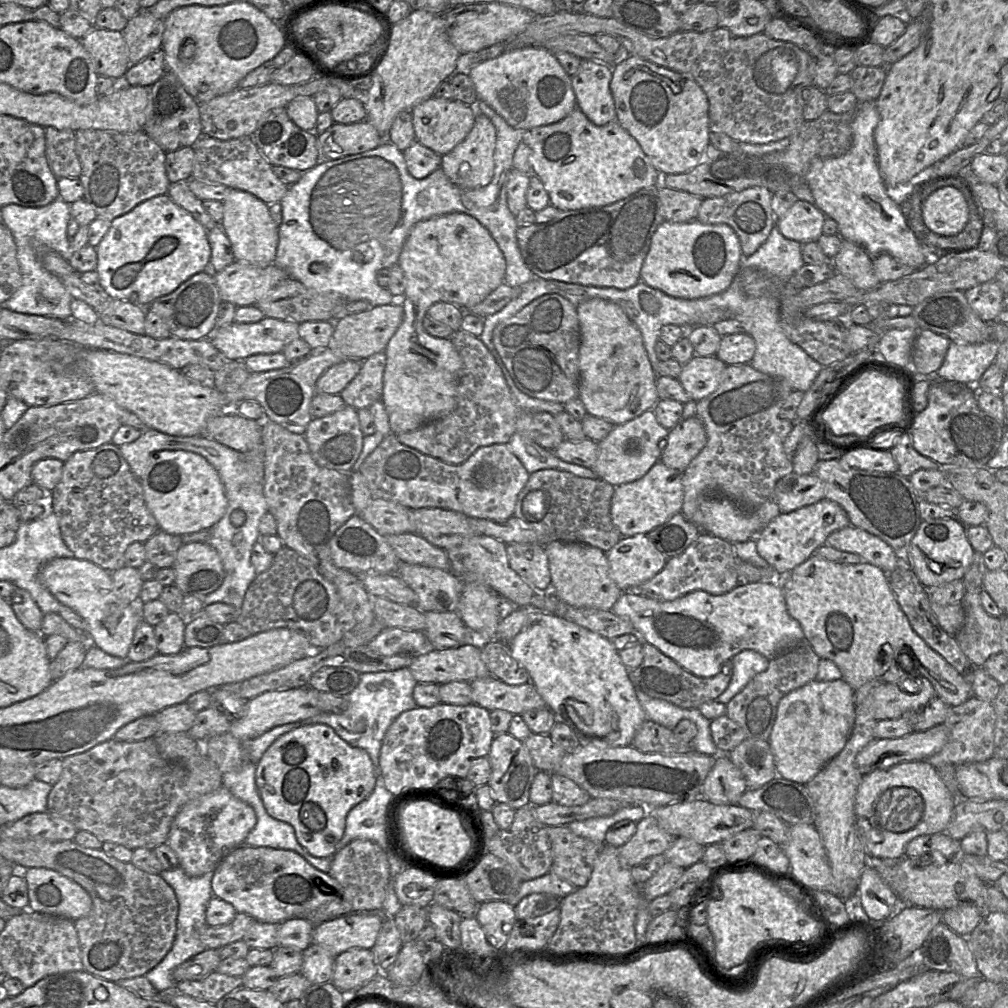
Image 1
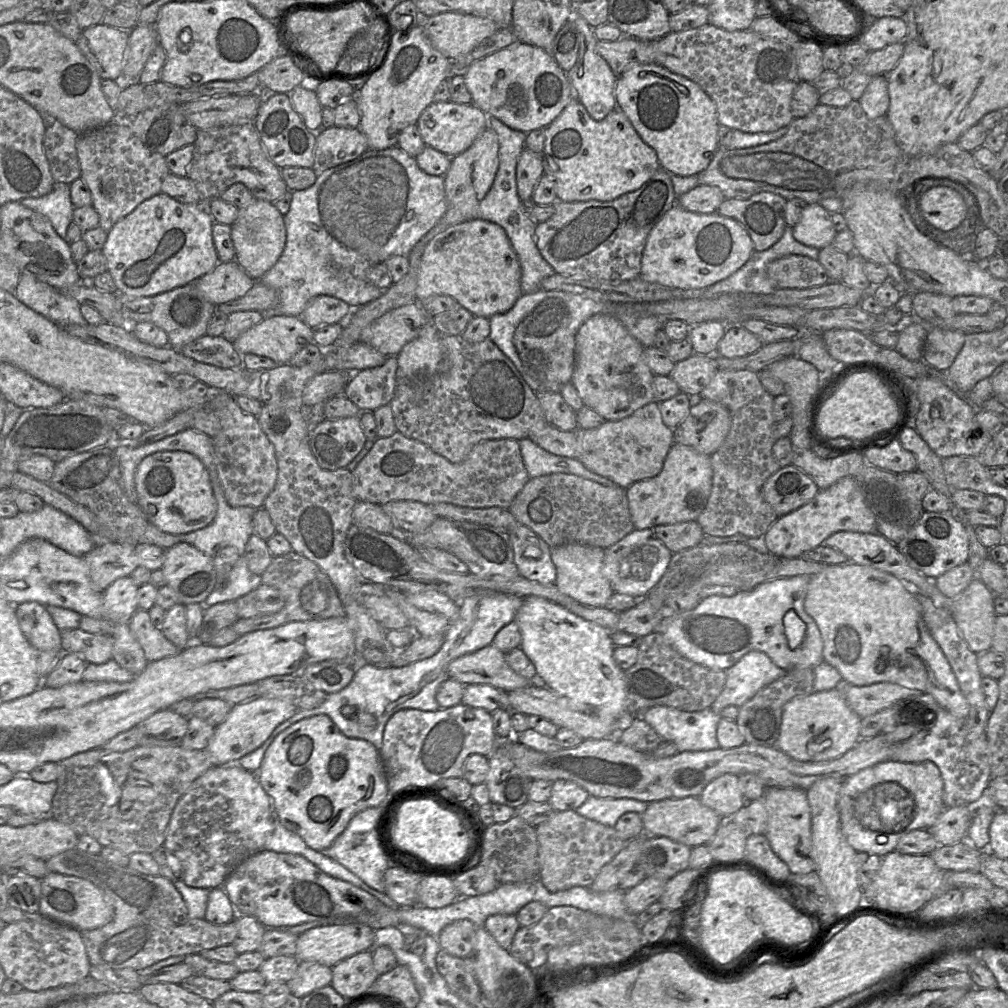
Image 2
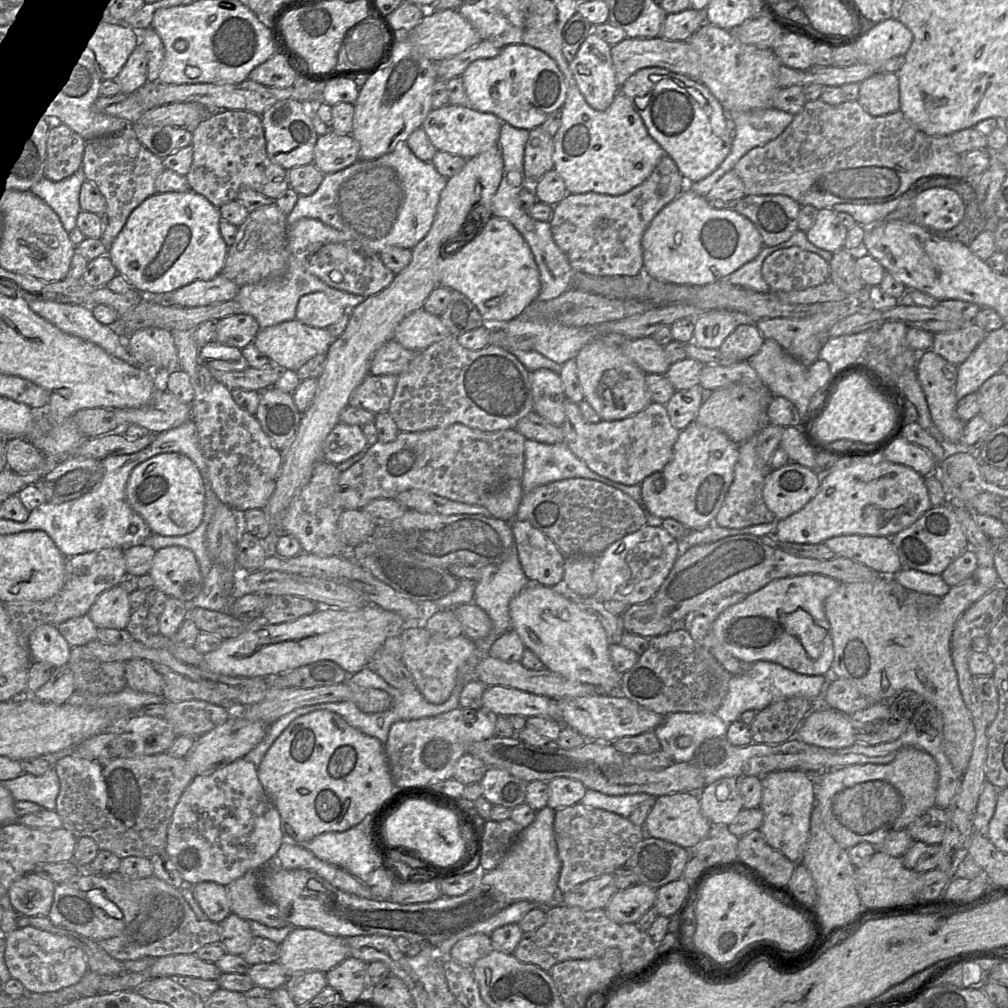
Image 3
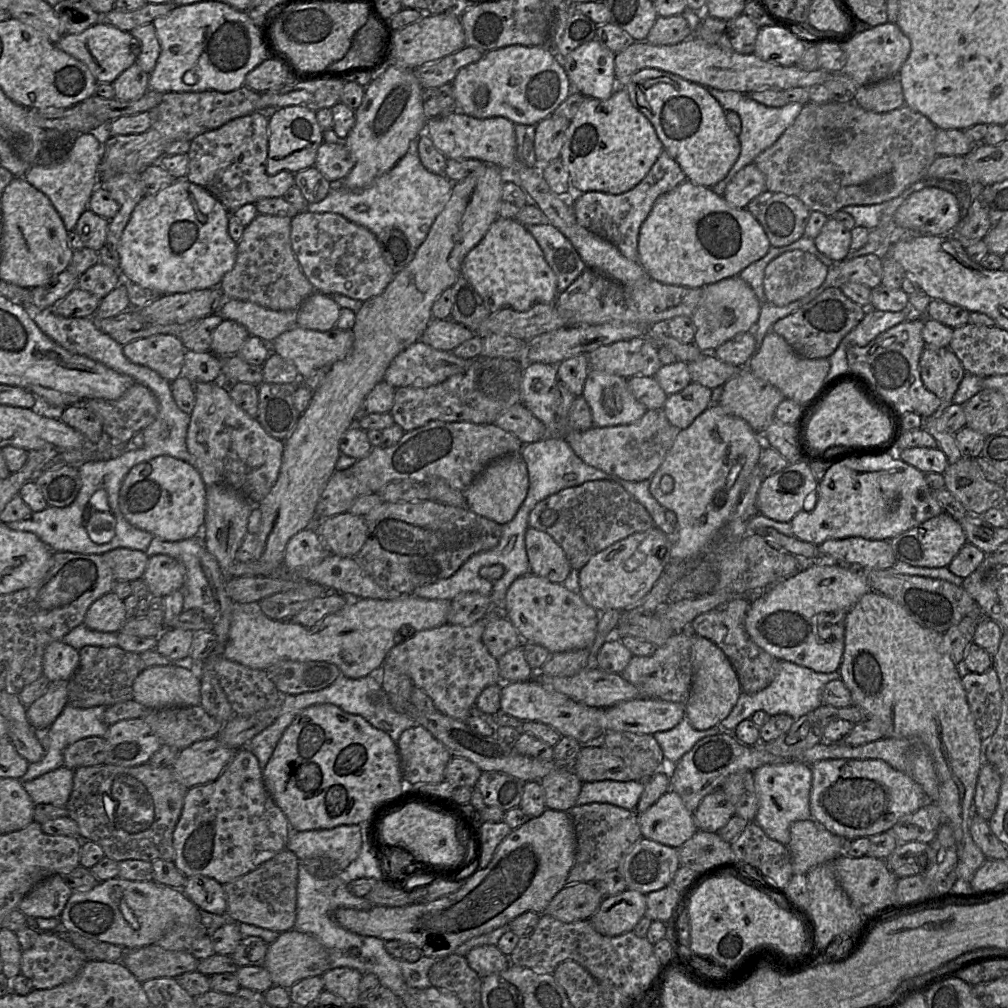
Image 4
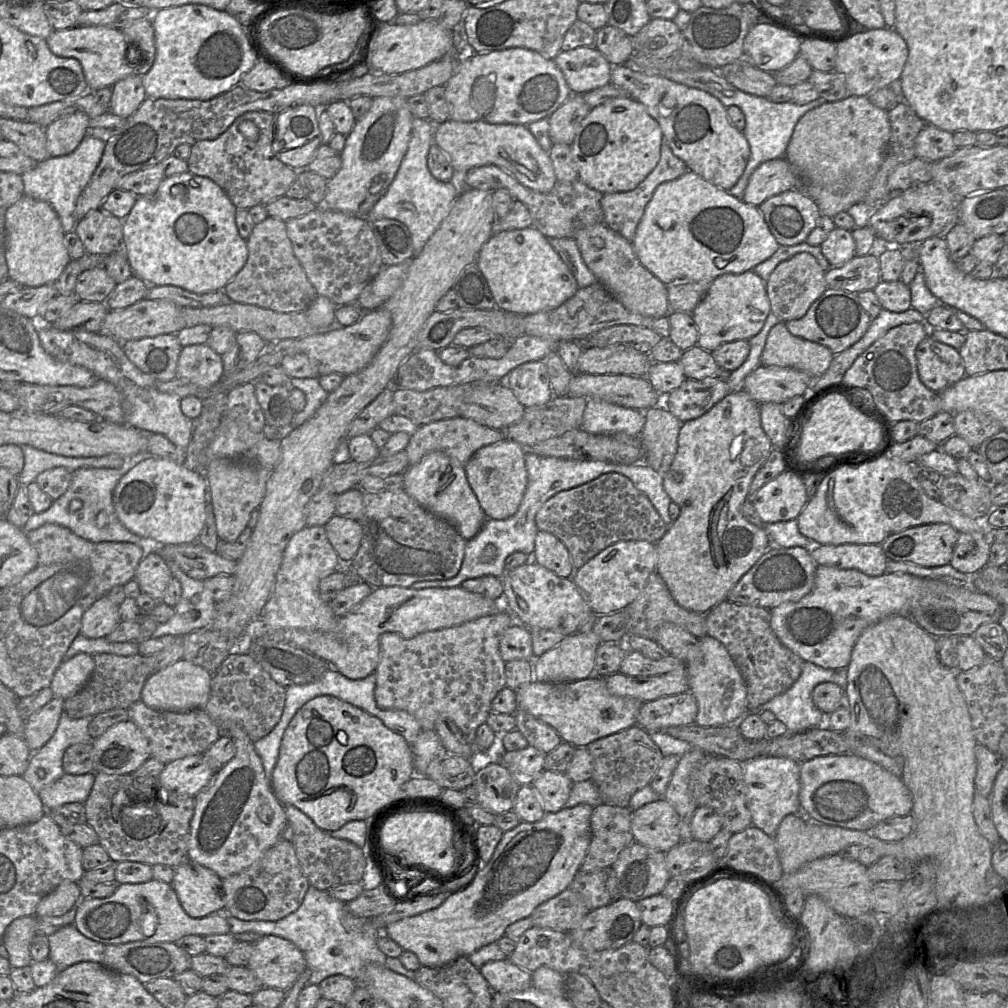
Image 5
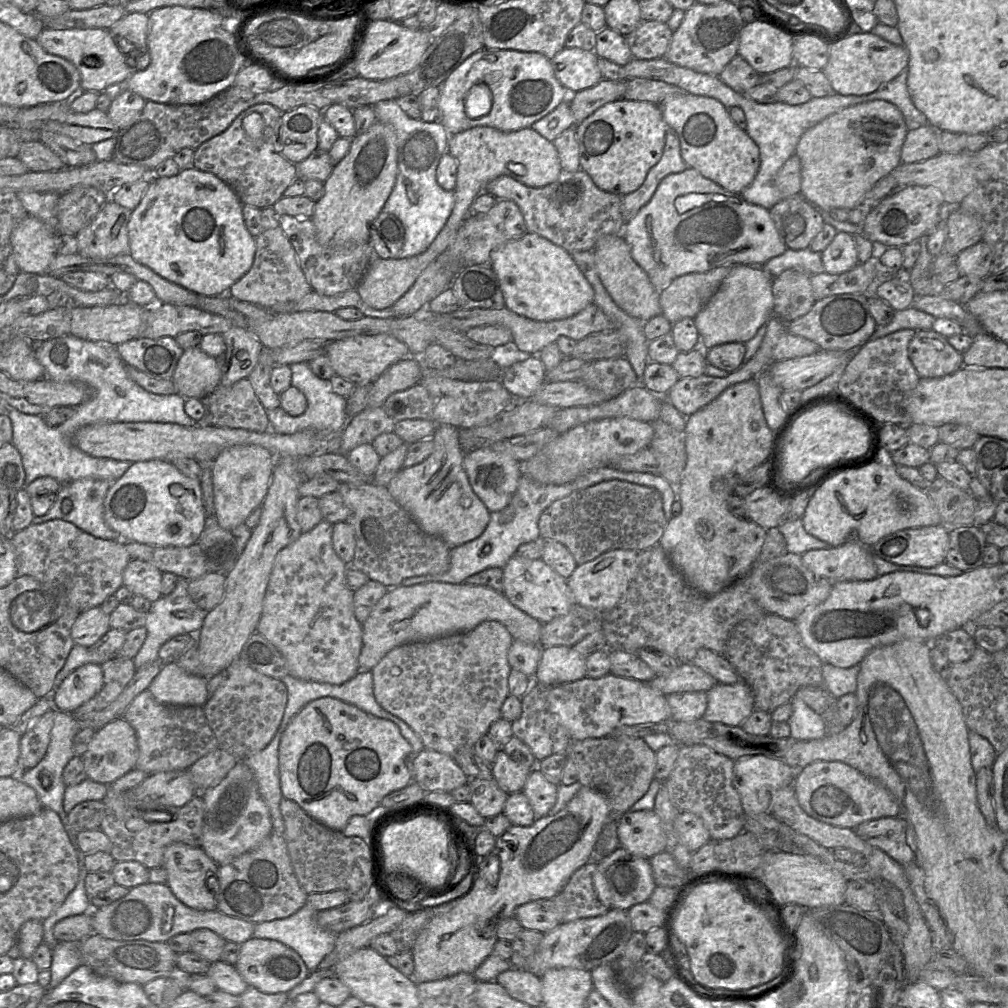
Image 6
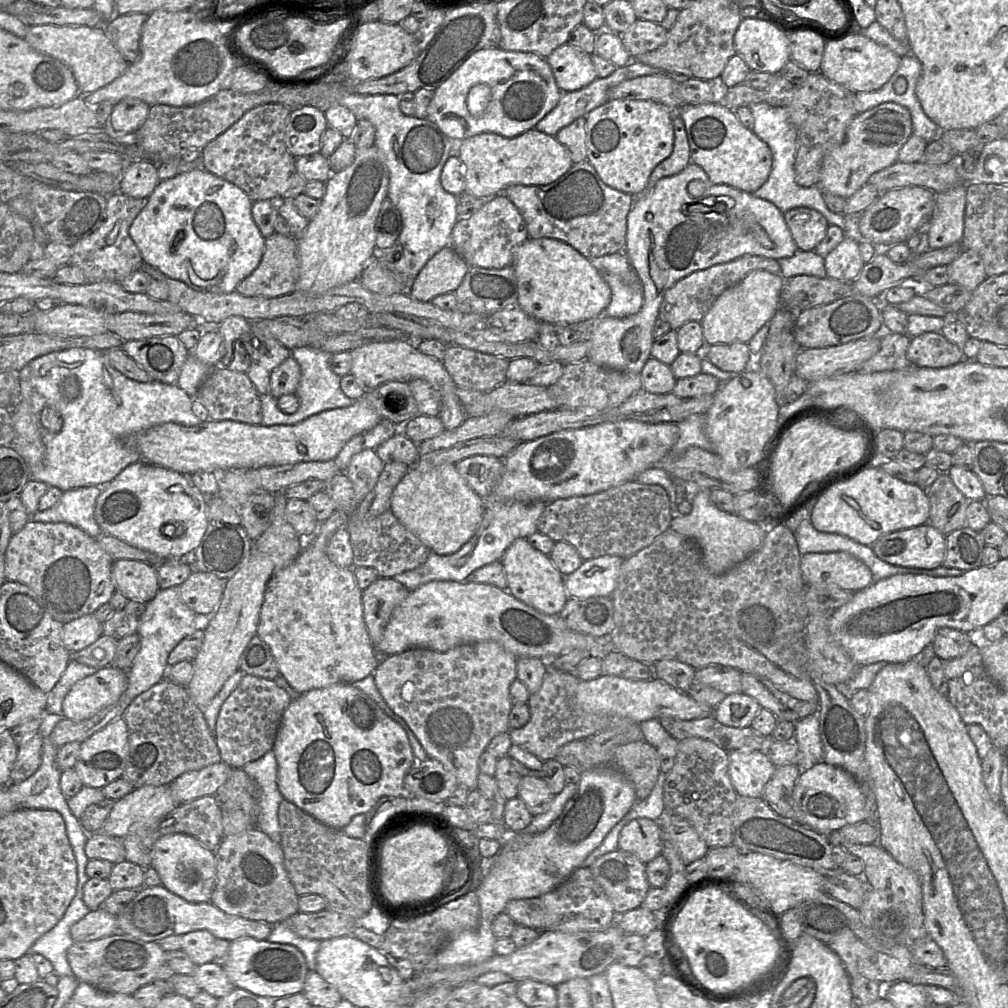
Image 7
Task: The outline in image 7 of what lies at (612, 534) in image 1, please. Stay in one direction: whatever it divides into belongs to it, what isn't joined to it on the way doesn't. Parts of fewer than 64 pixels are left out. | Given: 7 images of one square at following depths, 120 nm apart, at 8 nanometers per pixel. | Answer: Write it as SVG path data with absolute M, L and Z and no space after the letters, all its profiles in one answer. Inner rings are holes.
M635 480L605 491L548 503L538 521L538 532L553 541L573 545L583 560L603 555L627 558L649 546L670 527L672 513L666 490Z

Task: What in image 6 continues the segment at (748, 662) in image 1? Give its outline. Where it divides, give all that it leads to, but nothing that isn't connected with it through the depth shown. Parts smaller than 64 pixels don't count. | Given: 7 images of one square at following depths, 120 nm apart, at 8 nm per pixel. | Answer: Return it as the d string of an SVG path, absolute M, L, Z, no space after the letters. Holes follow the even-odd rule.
M831 664L822 665L822 687L826 689L834 699L846 694L855 693L857 690L857 677L860 664L849 668L841 668ZM794 696L790 704L792 706L792 714L787 723L790 726L790 737L797 741L819 740L826 736L826 727L822 715L812 710L802 699Z

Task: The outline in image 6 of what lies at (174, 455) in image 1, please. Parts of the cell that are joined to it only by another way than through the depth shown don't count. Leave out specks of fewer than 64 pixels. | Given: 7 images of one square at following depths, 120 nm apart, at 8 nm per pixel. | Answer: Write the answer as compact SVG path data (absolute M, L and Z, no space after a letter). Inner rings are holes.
M164 460L132 463L119 479L112 482L104 499L104 519L125 542L137 542L158 547L190 546L197 543L201 537L206 518L200 480L187 477L171 462Z

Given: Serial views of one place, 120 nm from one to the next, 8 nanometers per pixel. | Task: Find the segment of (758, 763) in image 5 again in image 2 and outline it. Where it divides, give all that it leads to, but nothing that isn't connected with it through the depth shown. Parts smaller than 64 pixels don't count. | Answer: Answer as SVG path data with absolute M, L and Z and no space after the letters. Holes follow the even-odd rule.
M767 788L762 800L767 810L765 836L774 853L788 865L792 875L815 871L811 808L806 791L799 788Z

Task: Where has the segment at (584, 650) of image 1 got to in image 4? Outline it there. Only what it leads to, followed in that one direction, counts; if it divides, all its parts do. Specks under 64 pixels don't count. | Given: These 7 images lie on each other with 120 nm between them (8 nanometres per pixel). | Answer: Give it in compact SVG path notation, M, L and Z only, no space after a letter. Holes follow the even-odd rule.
M529 572L517 578L508 588L503 615L513 624L524 642L540 645L550 653L556 653L590 647L596 636L600 613L588 605L580 593L571 592L561 583L550 582Z

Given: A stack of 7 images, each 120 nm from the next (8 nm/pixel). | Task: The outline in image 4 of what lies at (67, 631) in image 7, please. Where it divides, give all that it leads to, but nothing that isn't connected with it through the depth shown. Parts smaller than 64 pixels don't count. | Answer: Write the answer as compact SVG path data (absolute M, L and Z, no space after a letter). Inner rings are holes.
M110 591L92 603L84 624L95 631L119 633L128 619L124 601Z

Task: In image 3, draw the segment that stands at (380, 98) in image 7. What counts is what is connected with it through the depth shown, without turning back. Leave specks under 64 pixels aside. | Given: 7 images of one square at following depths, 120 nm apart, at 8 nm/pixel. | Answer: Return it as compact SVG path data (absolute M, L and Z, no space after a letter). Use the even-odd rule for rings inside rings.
M402 141L392 152L377 159L358 160L343 170L324 175L318 189L309 196L300 195L292 211L286 215L288 230L301 219L317 219L377 254L390 246L411 250L428 234L446 183L447 178L439 174L431 162L418 159L406 141Z

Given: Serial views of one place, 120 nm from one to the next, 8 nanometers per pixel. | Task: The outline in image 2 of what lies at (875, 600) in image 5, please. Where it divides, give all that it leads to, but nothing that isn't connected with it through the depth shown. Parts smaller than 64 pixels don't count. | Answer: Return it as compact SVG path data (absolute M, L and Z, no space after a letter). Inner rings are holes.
M810 575L781 577L759 584L750 590L742 590L733 596L712 595L703 599L694 609L674 614L662 620L658 631L664 635L671 646L682 656L715 670L727 670L743 655L758 650L766 653L780 668L788 671L797 668L815 668L824 661L823 640L815 620L804 608ZM789 610L794 610L806 623L806 636L797 648L791 648L783 624Z

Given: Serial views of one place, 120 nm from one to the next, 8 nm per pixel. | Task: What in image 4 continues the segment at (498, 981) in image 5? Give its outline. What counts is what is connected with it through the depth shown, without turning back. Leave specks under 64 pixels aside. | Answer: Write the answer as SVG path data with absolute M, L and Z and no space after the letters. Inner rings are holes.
M495 945L475 947L465 958L470 968L481 978L504 971L511 965L509 957L505 956Z

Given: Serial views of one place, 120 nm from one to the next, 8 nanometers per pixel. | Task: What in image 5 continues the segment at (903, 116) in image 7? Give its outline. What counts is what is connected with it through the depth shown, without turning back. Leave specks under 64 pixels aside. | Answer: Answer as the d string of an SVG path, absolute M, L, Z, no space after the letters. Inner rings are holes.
M848 96L847 98L839 101L823 102L820 106L805 113L799 119L794 128L793 134L788 143L788 147L784 157L796 171L796 174L801 178L801 182L803 183L804 186L803 192L805 192L815 201L822 215L833 218L838 213L844 212L853 205L863 202L873 179L875 178L877 172L879 171L879 168L881 166L881 163L883 161L886 152L889 137L890 137L890 123L888 118L888 112L872 104L868 97Z

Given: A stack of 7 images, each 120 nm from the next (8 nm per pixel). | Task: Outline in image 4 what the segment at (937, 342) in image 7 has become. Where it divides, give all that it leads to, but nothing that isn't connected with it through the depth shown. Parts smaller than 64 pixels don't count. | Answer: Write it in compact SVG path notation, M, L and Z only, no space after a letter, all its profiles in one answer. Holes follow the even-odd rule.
M926 345L919 360L919 372L925 388L935 394L942 405L952 403L952 398L966 373L949 347Z

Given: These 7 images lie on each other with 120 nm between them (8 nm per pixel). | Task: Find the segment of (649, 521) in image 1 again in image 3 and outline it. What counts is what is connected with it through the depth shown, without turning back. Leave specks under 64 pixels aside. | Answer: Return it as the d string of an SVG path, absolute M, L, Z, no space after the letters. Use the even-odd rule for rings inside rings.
M696 421L680 431L670 462L641 483L643 508L653 520L673 518L690 530L701 530L714 524L733 481L739 445L719 430Z

